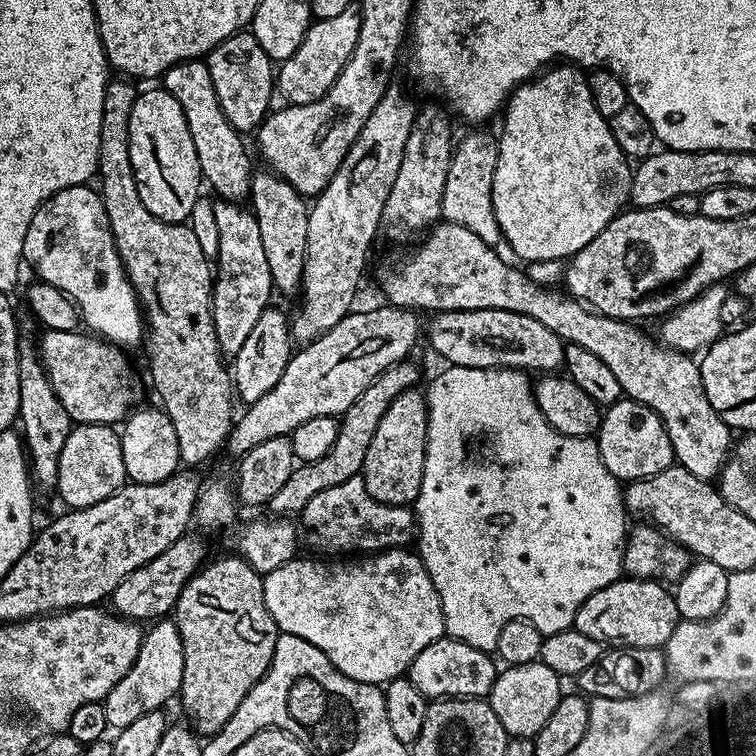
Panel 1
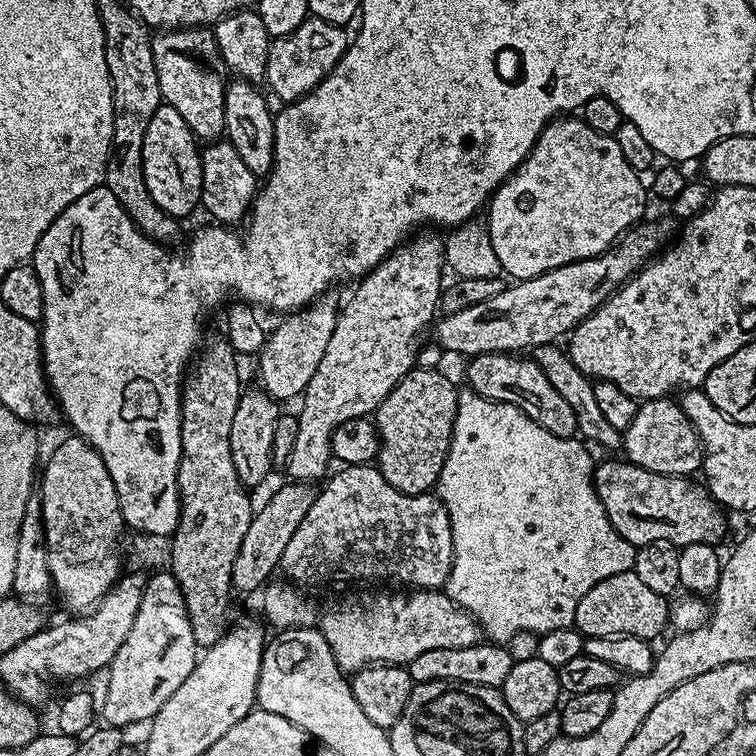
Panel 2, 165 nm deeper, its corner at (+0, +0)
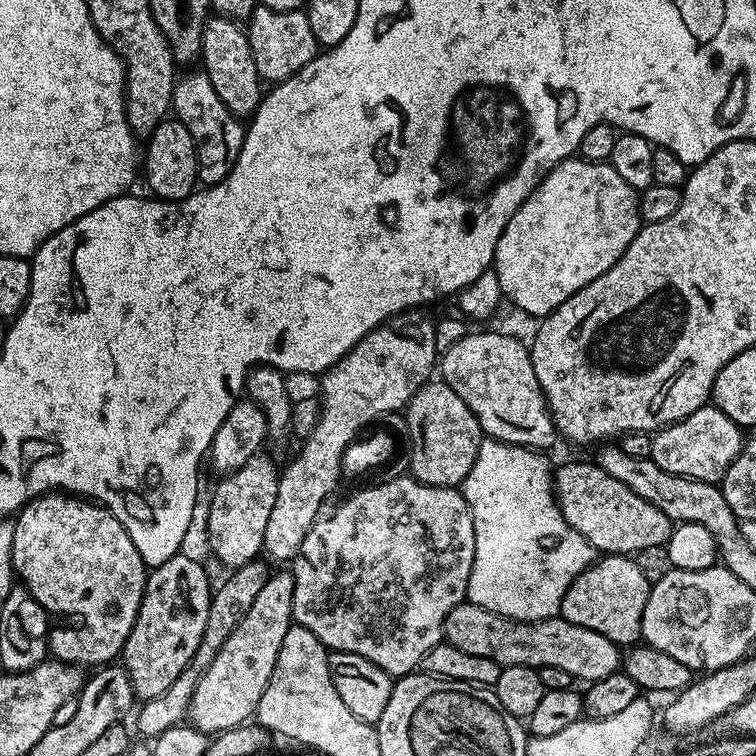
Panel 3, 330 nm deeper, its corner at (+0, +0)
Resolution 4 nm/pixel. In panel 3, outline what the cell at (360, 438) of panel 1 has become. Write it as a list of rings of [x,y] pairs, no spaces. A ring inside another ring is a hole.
[[[260,558],[253,559],[248,564],[235,569],[230,575],[232,577],[221,588],[217,587],[213,591],[210,614],[206,614],[206,630],[202,630],[202,642],[198,642],[198,650],[194,654],[191,664],[186,670],[182,670],[182,674],[178,674],[178,678],[174,678],[170,690],[166,690],[158,698],[150,698],[139,705],[140,713],[138,713],[139,708],[135,713],[135,716],[137,715],[137,729],[135,728],[137,733],[140,731],[142,735],[148,736],[147,738],[155,738],[161,736],[166,730],[185,723],[188,707],[201,674],[210,666],[210,662],[214,662],[214,658],[218,654],[218,650],[222,650],[226,638],[230,638],[230,634],[238,626],[238,622],[242,622],[242,618],[246,618],[246,610],[250,610],[250,606],[254,606],[254,598],[258,598],[262,586],[266,586],[270,568],[267,568],[262,561],[264,560]]]

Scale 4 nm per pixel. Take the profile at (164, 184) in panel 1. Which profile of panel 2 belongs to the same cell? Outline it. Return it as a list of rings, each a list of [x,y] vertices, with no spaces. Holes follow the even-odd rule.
[[[161,103],[158,110],[154,110],[154,118],[150,118],[150,126],[146,126],[146,142],[142,146],[142,166],[146,178],[146,190],[150,190],[150,198],[166,210],[166,214],[177,218],[185,218],[200,204],[200,191],[202,190],[202,166],[200,165],[201,149],[193,136],[190,126],[168,104]]]

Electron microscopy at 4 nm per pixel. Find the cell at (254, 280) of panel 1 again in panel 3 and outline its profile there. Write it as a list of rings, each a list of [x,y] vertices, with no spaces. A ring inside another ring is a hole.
[[[188,70],[177,79],[172,91],[172,112],[175,119],[182,121],[186,130],[194,138],[196,147],[196,175],[201,185],[217,184],[230,174],[234,162],[238,162],[238,154],[242,150],[245,125],[230,110],[226,110],[226,102],[218,98],[214,86],[210,86],[210,78],[202,70]]]

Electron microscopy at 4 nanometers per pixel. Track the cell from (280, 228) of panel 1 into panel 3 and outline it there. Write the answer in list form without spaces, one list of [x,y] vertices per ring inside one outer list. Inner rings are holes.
[[[209,15],[202,34],[200,60],[202,71],[210,78],[210,86],[214,86],[218,98],[226,102],[226,110],[230,110],[238,118],[255,116],[256,107],[262,99],[262,81],[258,66],[254,66],[254,54],[250,50],[247,31],[230,18]]]

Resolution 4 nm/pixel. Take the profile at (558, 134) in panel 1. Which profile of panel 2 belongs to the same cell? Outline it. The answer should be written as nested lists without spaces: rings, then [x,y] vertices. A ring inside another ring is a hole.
[[[572,114],[548,121],[548,124],[542,130],[542,134],[534,142],[530,154],[508,175],[507,180],[496,189],[495,194],[491,196],[490,203],[486,208],[486,213],[488,212],[486,229],[490,242],[493,243],[494,252],[501,262],[503,271],[507,273],[508,276],[509,274],[512,275],[511,279],[513,281],[529,280],[538,274],[546,274],[558,266],[566,266],[570,262],[578,262],[586,258],[601,256],[603,252],[608,251],[629,228],[633,227],[633,225],[643,217],[640,215],[644,212],[644,192],[646,196],[646,184],[645,181],[643,184],[640,180],[643,180],[641,173],[633,170],[630,162],[626,162],[626,158],[622,155],[622,149],[618,147],[615,136],[603,136],[602,134],[598,134],[598,130],[590,130],[590,126],[586,126],[584,120]]]

